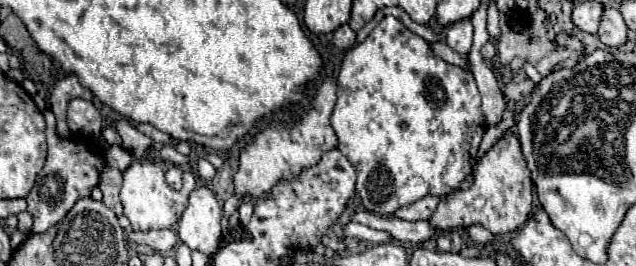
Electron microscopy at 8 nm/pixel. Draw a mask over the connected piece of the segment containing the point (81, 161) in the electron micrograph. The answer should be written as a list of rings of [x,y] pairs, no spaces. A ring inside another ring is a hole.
[[[51,110],[43,112],[47,122],[47,144],[49,154],[43,170],[37,176],[35,186],[31,188],[27,196],[27,212],[33,216],[33,230],[31,232],[45,232],[47,228],[55,226],[59,220],[65,218],[65,214],[73,208],[73,204],[79,198],[89,198],[91,188],[97,186],[99,174],[105,168],[105,156],[103,148],[97,142],[85,142],[85,140],[65,140],[59,138],[55,132],[55,116]]]

